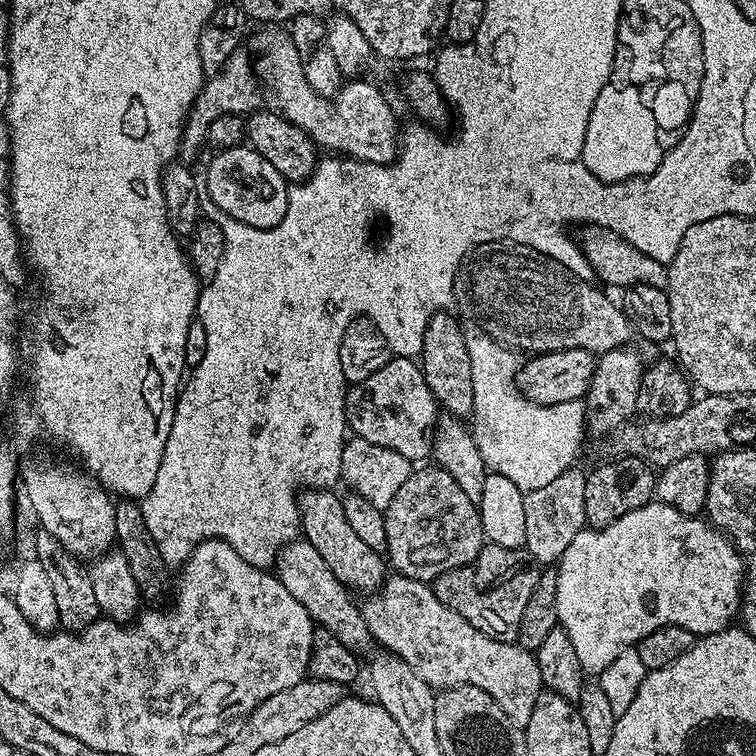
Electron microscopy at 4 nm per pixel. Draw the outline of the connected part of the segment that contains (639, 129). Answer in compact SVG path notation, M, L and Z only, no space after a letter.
M604 90L596 104L592 124L586 128L580 168L598 184L614 186L614 178L650 172L658 164L658 156L654 122L638 96L632 90Z

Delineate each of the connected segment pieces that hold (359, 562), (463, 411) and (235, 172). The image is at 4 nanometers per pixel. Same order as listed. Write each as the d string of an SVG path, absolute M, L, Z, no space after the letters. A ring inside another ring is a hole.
M309 488L299 497L300 532L303 539L308 540L310 546L318 550L318 554L322 554L322 562L330 566L334 578L342 581L345 588L357 588L358 591L364 592L363 594L371 594L380 589L386 579L385 557L370 550L370 546L366 546L366 542L362 542L358 534L354 534L350 522L346 522L344 501L339 495L336 497L336 494L327 488Z
M441 310L429 318L418 360L437 405L447 415L465 418L464 416L470 415L475 408L477 411L478 389L474 386L474 378L470 374L468 337L465 329L460 329L461 321L455 315L452 317L452 314L451 311Z
M248 146L226 149L212 157L214 157L213 160L208 164L206 196L207 199L208 196L212 199L212 204L218 211L224 212L220 214L226 214L229 220L242 220L246 226L251 228L273 228L282 222L286 203L286 181L282 174L274 170L274 166L266 162L266 158L255 155Z

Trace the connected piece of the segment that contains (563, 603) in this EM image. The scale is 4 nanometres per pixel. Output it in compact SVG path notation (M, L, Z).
M653 502L622 514L605 528L585 527L566 546L558 561L556 619L570 634L583 672L599 674L618 654L635 648L646 634L667 624L682 626L700 638L728 628L740 611L745 579L744 559L723 532L716 531L707 519L684 516L674 506Z

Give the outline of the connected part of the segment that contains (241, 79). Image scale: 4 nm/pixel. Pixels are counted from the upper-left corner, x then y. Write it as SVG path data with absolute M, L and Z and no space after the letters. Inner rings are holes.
M247 51L232 52L224 67L217 76L205 79L200 88L198 98L192 103L192 111L184 120L184 133L180 136L179 159L184 162L192 162L192 159L207 145L207 128L220 114L238 115L247 117L257 111L262 104L262 88L254 79L254 64L246 54ZM261 100L261 104L260 104Z

